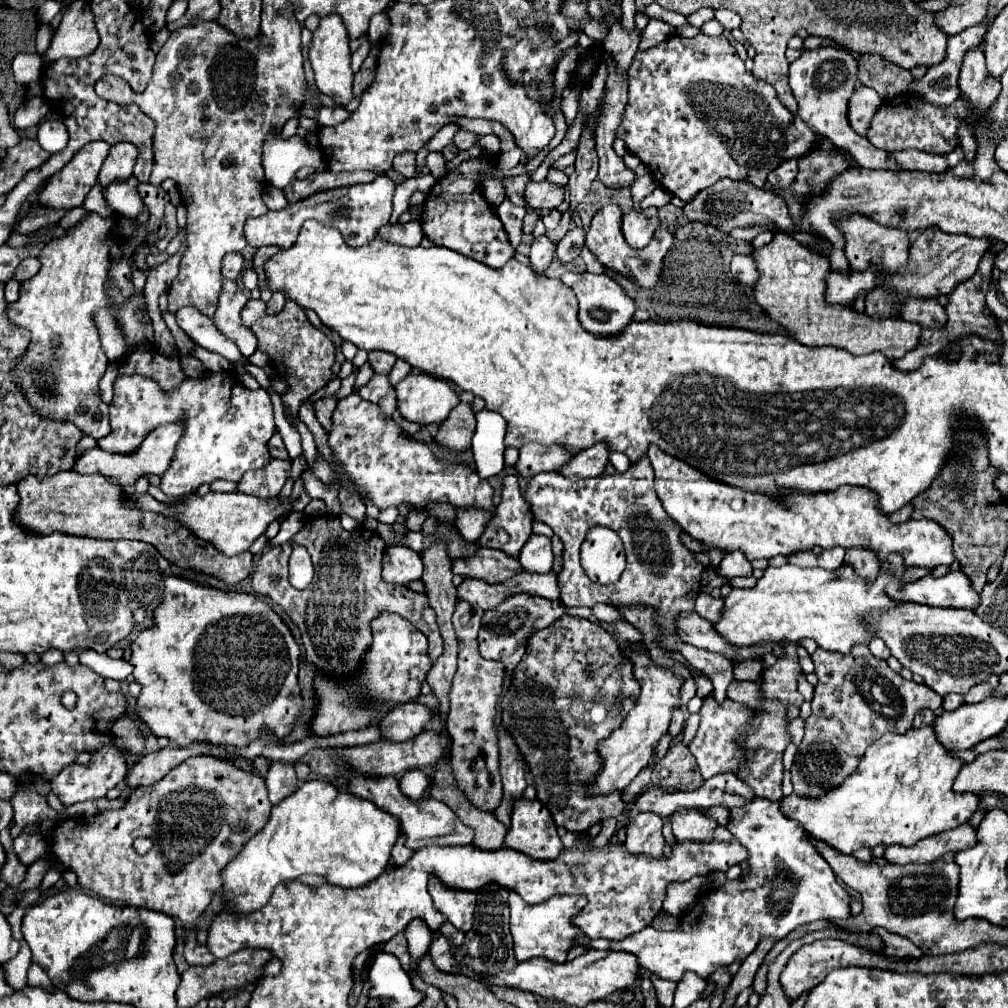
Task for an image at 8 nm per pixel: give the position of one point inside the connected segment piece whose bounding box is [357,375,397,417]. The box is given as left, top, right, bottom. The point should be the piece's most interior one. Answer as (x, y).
(378, 391)

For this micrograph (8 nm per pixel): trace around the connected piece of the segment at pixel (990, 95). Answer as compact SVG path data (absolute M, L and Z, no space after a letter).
M971 47L965 53L963 65L961 65L961 77L959 77L959 89L961 95L975 105L977 113L987 113L987 109L993 105L1001 91L999 79L991 77L985 67L985 53L983 49Z

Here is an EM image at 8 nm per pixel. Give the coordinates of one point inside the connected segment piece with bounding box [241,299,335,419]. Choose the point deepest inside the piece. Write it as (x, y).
(301, 354)

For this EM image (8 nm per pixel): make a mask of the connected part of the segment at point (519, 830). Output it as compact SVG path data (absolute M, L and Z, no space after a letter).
M523 797L513 805L505 845L541 861L555 859L563 847L551 813L541 805L541 801L529 801Z

